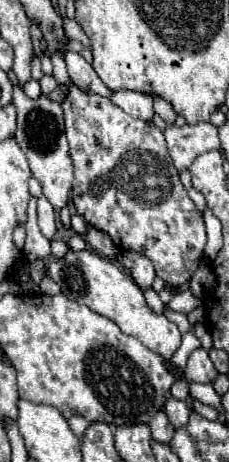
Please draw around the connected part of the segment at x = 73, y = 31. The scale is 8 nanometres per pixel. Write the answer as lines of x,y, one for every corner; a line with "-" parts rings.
63,18
63,28
67,28
67,38
69,38
69,40
77,40
77,42
89,46
89,40
87,40
85,32
77,26
75,20
71,20
71,18

